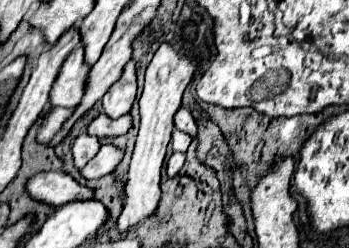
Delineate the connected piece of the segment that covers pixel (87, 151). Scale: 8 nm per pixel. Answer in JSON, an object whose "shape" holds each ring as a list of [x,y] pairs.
{"shape":[[[78,135],[72,143],[72,157],[74,157],[74,167],[82,169],[88,159],[92,159],[100,149],[100,143],[96,137],[90,135]]]}

